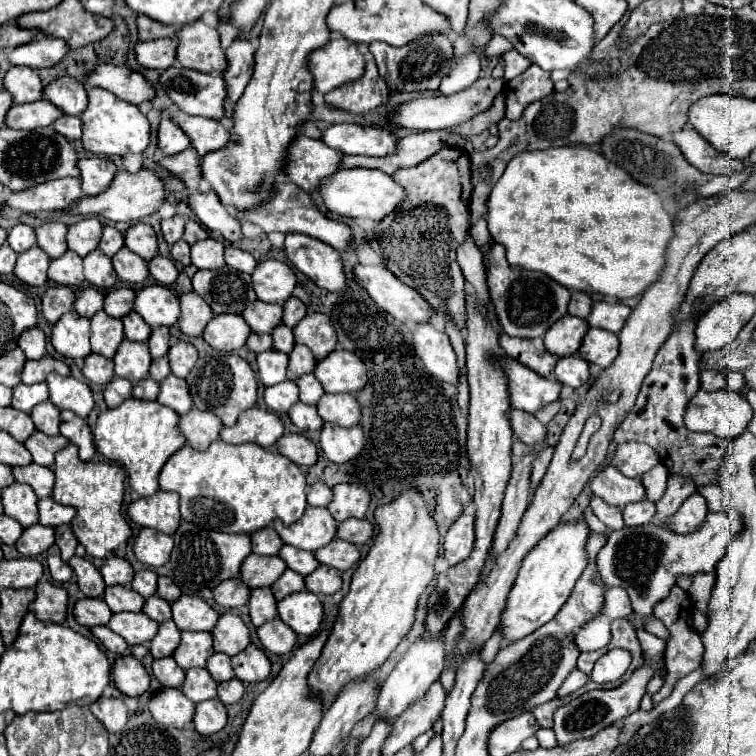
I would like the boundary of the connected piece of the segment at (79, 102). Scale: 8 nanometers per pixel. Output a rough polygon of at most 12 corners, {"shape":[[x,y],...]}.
{"shape":[[57,78],[45,98],[65,114],[81,116],[87,92],[75,78]]}

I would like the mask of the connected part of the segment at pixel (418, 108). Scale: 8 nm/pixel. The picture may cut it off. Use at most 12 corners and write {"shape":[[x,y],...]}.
{"shape":[[499,78],[393,110],[409,130],[445,130],[491,108]]}

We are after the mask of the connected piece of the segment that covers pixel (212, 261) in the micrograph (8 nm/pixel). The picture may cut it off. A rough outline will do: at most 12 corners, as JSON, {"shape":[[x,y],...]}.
{"shape":[[213,238],[191,246],[197,270],[217,270],[225,264],[225,246]]}

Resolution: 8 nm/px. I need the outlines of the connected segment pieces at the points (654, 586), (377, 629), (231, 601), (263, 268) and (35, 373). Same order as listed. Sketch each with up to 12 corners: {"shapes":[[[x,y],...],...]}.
{"shapes":[[[733,508],[687,536],[655,524],[611,532],[595,584],[625,588],[635,622],[677,574],[713,572],[739,532]],[[417,488],[377,506],[309,676],[331,706],[411,630],[439,528]],[[241,578],[223,580],[213,598],[223,608],[245,606],[249,586]],[[279,260],[251,274],[261,302],[283,304],[295,288],[293,270]],[[51,356],[27,360],[21,382],[37,384],[49,372],[69,376],[69,366]]]}

